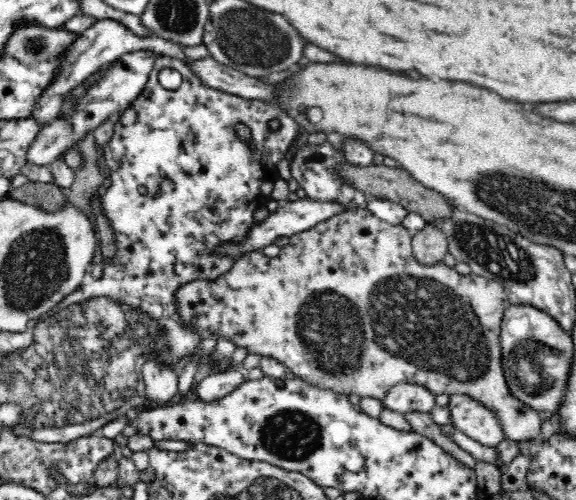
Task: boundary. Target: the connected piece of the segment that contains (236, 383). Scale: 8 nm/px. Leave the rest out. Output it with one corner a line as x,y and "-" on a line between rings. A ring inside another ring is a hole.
229,368
226,371
214,371
206,374
198,383
196,394
202,399
220,399
236,391
246,380
247,372
240,368

